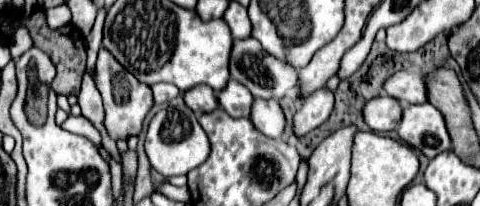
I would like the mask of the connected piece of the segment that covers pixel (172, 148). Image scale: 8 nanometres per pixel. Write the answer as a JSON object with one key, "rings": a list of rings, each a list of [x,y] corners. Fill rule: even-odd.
{"rings":[[[182,105],[182,107],[160,109],[150,119],[144,151],[148,155],[152,169],[156,169],[164,177],[172,177],[172,175],[186,175],[194,167],[202,165],[210,155],[210,143],[204,129],[198,123],[198,117],[192,113],[192,109]]]}

